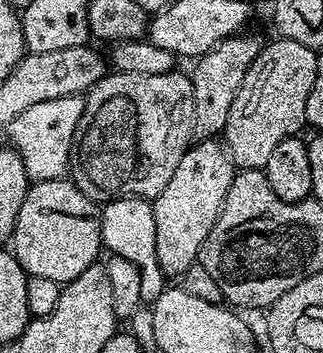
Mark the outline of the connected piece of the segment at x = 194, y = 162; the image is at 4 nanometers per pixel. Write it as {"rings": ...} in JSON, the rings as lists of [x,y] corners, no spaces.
{"rings":[[[201,139],[189,146],[183,159],[179,159],[179,167],[175,167],[175,175],[171,175],[167,187],[152,198],[157,263],[168,278],[180,278],[196,264],[202,244],[215,219],[219,219],[219,211],[225,208],[234,172],[233,160],[225,152],[224,144],[217,139]]]}

